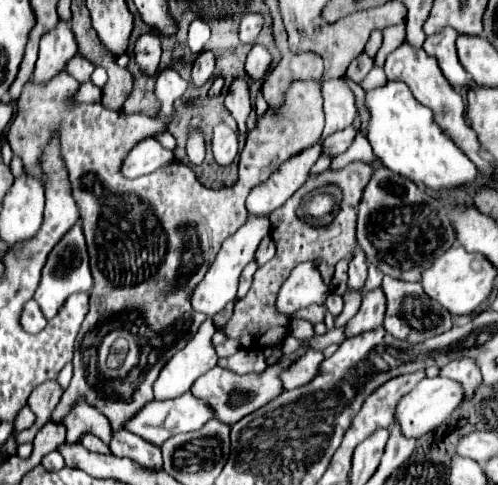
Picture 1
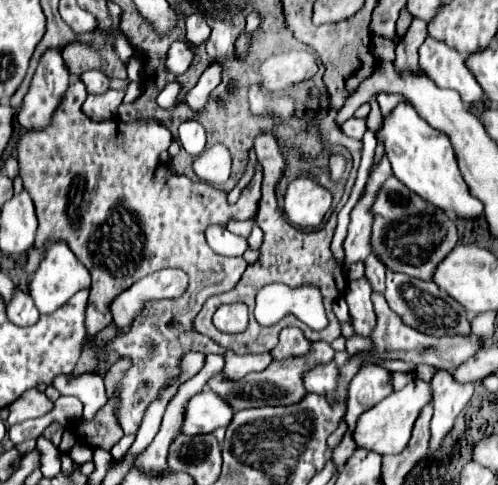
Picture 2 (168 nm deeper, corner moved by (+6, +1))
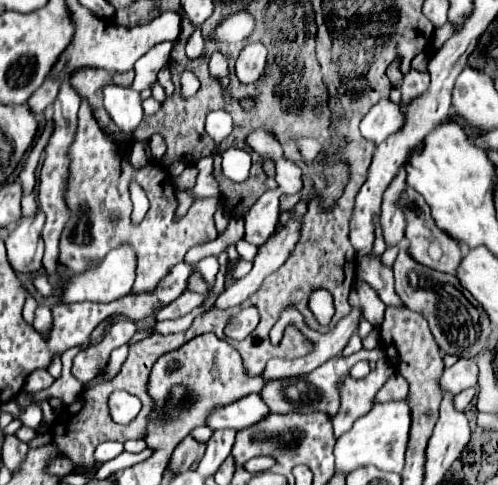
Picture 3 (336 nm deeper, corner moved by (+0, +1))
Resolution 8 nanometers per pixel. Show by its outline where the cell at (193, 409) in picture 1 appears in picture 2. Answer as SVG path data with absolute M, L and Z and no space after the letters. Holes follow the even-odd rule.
M202 390L188 402L180 432L188 436L210 434L220 426L228 426L230 420L232 408L226 404L226 400L222 400L212 390Z

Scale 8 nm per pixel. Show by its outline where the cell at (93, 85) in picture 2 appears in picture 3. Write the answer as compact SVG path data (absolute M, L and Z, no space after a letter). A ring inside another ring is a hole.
M106 86L104 88L104 108L116 126L122 132L132 134L144 118L142 110L142 96L132 88L120 86Z

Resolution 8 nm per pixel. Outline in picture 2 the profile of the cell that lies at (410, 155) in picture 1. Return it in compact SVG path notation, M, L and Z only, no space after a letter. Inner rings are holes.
M402 100L392 114L382 116L382 128L378 128L376 138L384 144L392 172L404 186L438 208L452 208L462 218L476 218L482 214L482 202L470 194L464 178L460 176L450 140L422 120L408 102Z

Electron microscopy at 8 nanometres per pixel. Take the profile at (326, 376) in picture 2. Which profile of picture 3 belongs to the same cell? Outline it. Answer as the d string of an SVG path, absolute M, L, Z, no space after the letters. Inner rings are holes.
M380 362L376 370L372 370L364 380L346 378L342 382L342 406L340 406L340 412L332 418L336 436L342 436L344 432L348 432L356 418L370 412L370 408L374 406L372 402L374 394L382 388L382 384L394 372L396 372L394 366L390 366L388 362Z

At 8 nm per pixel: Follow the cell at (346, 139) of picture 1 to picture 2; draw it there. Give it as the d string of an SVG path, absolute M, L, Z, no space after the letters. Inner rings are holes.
M350 118L342 124L342 132L348 138L354 138L354 140L362 140L364 130L366 130L366 120L364 118Z

